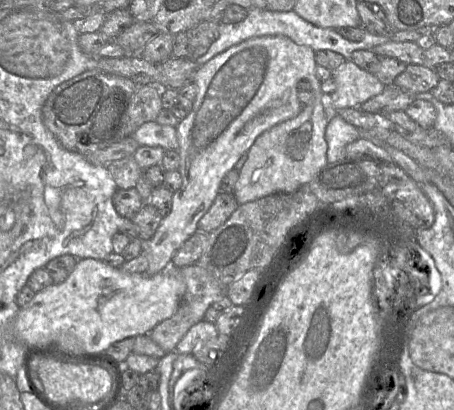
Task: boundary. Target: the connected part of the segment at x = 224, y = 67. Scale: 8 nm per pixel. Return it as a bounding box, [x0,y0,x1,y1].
[141,36,323,275]

